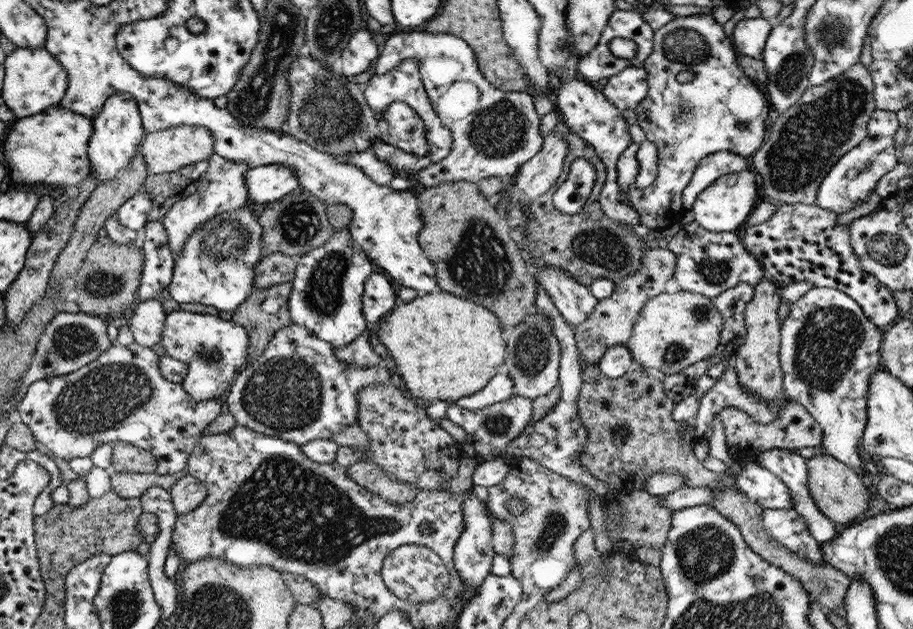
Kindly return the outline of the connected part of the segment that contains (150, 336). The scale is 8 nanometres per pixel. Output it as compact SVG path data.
M161 298L137 303L125 323L140 346L154 346L161 342L168 308Z

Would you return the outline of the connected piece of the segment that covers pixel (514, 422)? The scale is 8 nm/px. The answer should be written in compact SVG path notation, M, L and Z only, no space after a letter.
M513 394L508 400L499 402L480 410L468 410L451 401L447 410L447 418L466 431L467 443L474 447L477 456L484 461L495 460L494 449L502 450L513 441L524 428L532 423L533 404L529 398Z

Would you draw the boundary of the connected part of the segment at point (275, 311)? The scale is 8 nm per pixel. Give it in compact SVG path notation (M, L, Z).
M282 282L270 288L254 289L247 300L232 315L231 321L246 327L249 334L248 365L265 351L272 337L291 322L289 296L292 285L291 282Z

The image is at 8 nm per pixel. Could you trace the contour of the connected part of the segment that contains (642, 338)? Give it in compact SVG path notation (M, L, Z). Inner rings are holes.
M684 290L674 294L664 292L651 298L640 310L633 326L632 336L627 340L626 346L633 360L638 362L645 371L663 376L682 372L688 368L688 365L709 358L710 354L718 348L722 329L723 316L713 303L713 299Z

